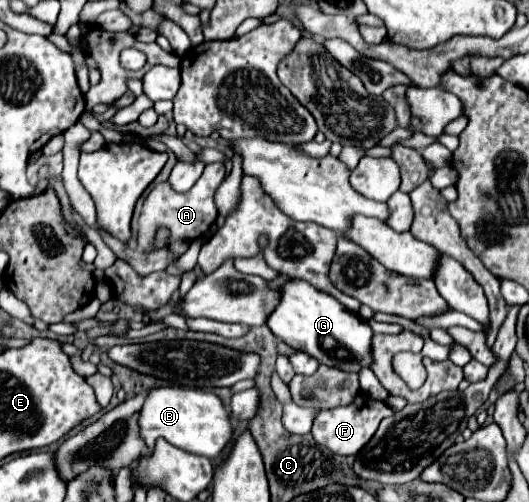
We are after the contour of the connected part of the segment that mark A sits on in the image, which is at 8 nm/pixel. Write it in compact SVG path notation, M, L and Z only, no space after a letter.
M209 163L199 177L199 181L187 191L187 193L177 193L169 181L159 183L151 189L149 201L143 205L143 213L139 217L139 229L137 229L137 245L143 253L155 251L155 239L157 231L161 227L169 229L169 239L167 245L173 245L175 241L197 241L201 239L209 227L217 219L217 207L215 207L215 191L225 179L225 165L223 163Z

